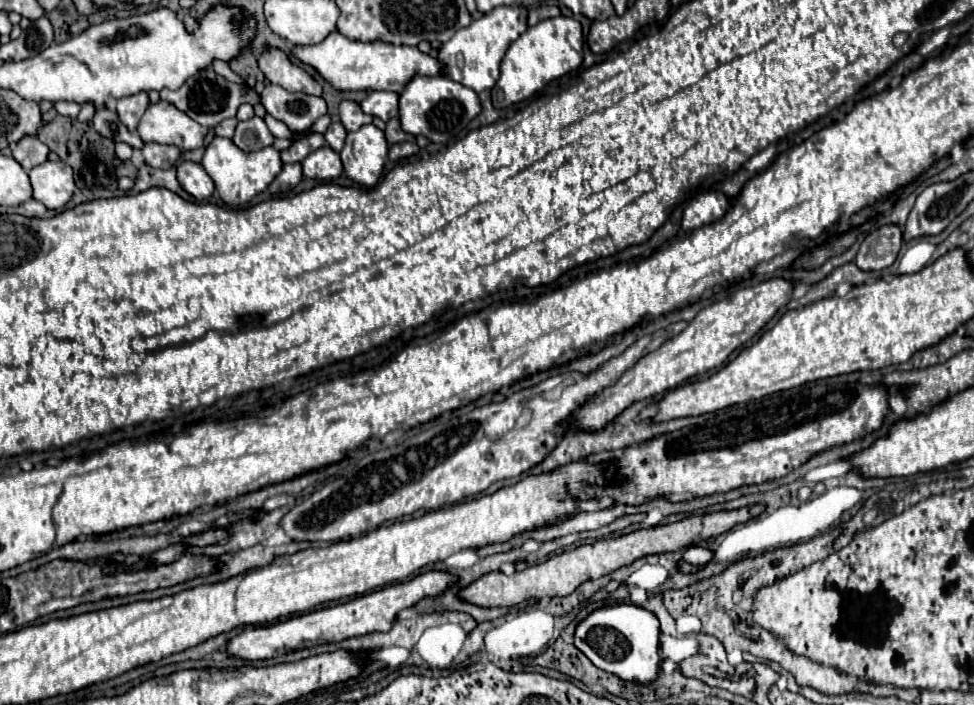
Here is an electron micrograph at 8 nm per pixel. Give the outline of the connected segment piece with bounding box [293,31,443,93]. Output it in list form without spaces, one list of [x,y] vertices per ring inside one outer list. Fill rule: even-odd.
[[[333,31],[325,41],[319,45],[305,45],[295,47],[293,51],[303,63],[315,67],[323,79],[327,79],[335,89],[343,91],[359,91],[359,89],[371,89],[371,91],[395,91],[401,93],[407,85],[407,79],[413,79],[415,75],[443,75],[443,65],[439,59],[421,53],[417,47],[407,45],[391,45],[385,41],[373,41],[373,43],[361,43],[351,41],[343,37],[341,33]]]

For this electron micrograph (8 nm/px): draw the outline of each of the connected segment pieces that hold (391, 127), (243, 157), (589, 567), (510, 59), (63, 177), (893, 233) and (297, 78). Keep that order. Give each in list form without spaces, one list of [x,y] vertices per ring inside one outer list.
[[[391,119],[391,121],[387,121],[385,137],[387,137],[387,141],[389,141],[391,145],[393,145],[393,143],[401,143],[401,141],[415,141],[413,135],[405,133],[405,131],[399,127],[399,119]]]
[[[215,137],[209,143],[209,147],[205,149],[201,165],[209,173],[209,177],[213,179],[219,197],[231,207],[247,205],[255,195],[263,193],[269,187],[269,183],[279,175],[279,171],[283,167],[277,149],[265,147],[257,153],[243,153],[231,139],[225,139],[225,137]]]
[[[765,505],[755,507],[741,507],[735,511],[719,511],[719,513],[707,513],[707,515],[691,515],[683,521],[671,523],[671,525],[659,525],[651,529],[639,529],[629,535],[617,537],[617,539],[603,539],[593,545],[581,545],[573,551],[565,551],[561,555],[555,555],[547,559],[545,563],[527,567],[525,571],[517,571],[513,575],[505,575],[499,571],[483,575],[479,581],[471,583],[467,589],[461,591],[461,599],[469,601],[479,607],[499,607],[499,605],[517,605],[527,599],[541,599],[541,597],[563,597],[573,593],[583,581],[599,579],[603,575],[609,575],[611,571],[617,571],[619,567],[631,565],[633,561],[653,555],[653,553],[667,553],[667,551],[681,551],[683,547],[697,545],[701,541],[707,541],[711,537],[717,537],[731,527],[745,523],[759,513],[763,513]]]
[[[555,17],[529,27],[517,41],[511,43],[503,61],[501,61],[501,77],[495,85],[493,101],[495,107],[509,107],[519,103],[533,93],[541,91],[549,81],[577,69],[583,63],[583,27],[577,19],[571,17]]]
[[[45,161],[29,171],[33,197],[47,209],[61,209],[75,191],[73,171],[63,161]]]
[[[883,225],[879,229],[871,229],[857,253],[857,267],[863,271],[869,269],[885,269],[891,267],[897,259],[897,253],[903,245],[903,233],[899,225]]]
[[[265,49],[259,55],[257,65],[271,83],[277,83],[287,91],[321,95],[321,85],[305,69],[291,63],[281,49]]]

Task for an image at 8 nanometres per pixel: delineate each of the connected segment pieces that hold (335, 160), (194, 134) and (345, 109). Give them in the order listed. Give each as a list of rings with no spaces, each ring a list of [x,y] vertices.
[[[321,147],[313,153],[309,153],[303,161],[303,175],[309,179],[335,179],[343,173],[341,157],[337,151],[331,151],[331,147]]]
[[[159,101],[147,107],[141,123],[137,127],[145,143],[167,143],[183,151],[193,151],[203,147],[207,129],[179,111],[167,101]]]
[[[341,101],[339,117],[341,117],[341,123],[345,125],[347,131],[357,131],[359,127],[363,127],[363,125],[373,121],[373,117],[363,113],[359,103],[355,103],[355,101]]]

